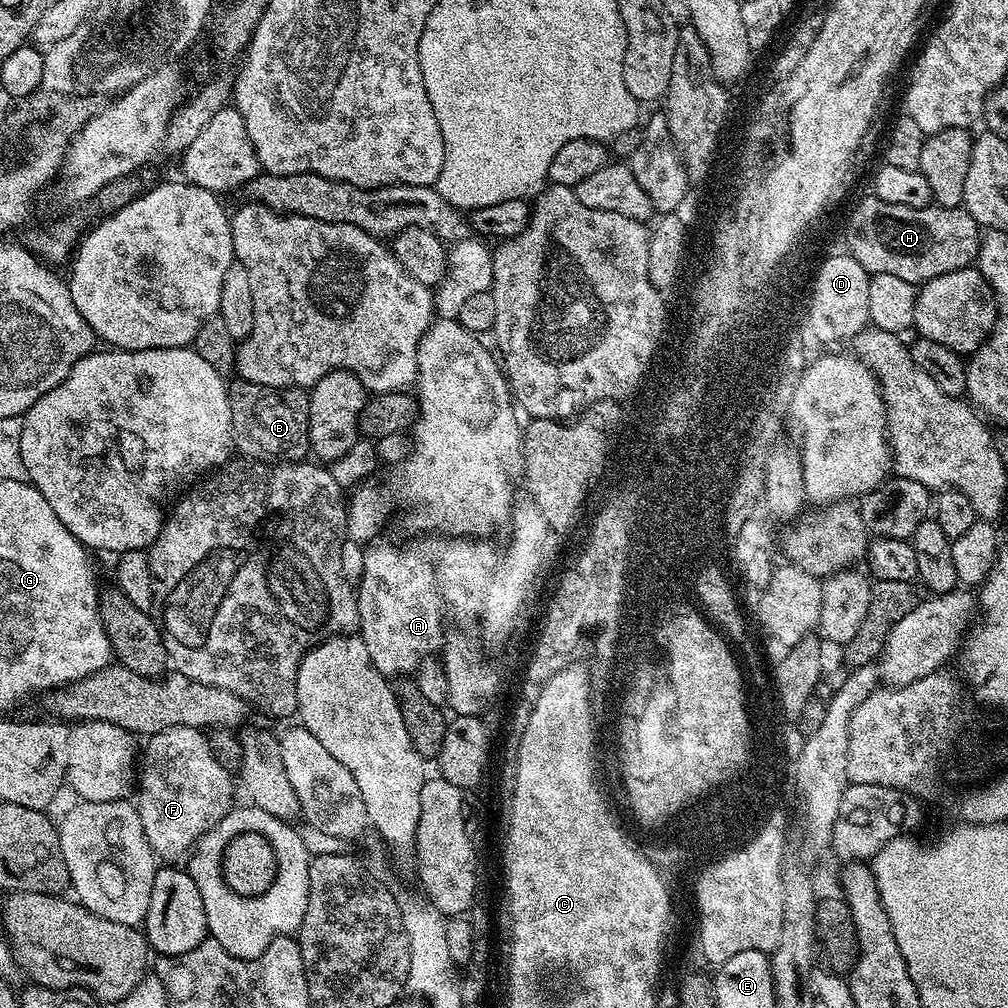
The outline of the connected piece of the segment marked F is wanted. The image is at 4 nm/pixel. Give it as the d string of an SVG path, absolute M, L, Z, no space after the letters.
M201 729L162 730L147 737L145 744L148 745L144 748L144 761L141 759L138 764L140 786L138 782L134 796L142 818L142 830L161 861L180 862L226 813L232 811L234 776L218 762L218 758L214 758L207 735Z

